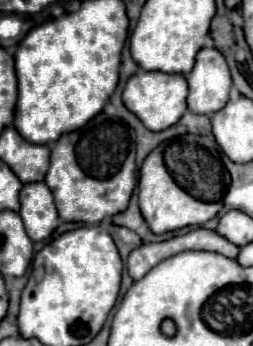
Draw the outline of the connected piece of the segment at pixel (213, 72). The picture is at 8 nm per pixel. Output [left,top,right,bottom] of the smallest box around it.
[186,46,232,114]

